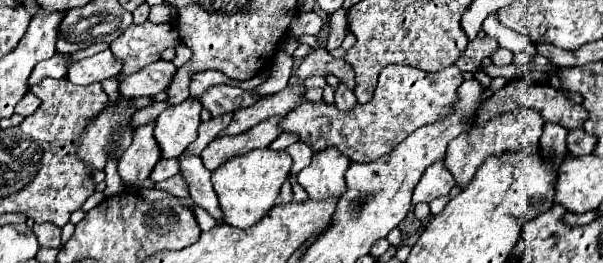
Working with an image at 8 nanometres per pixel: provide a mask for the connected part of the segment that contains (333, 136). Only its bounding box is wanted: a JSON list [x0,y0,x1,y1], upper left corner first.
[281,64,463,162]

